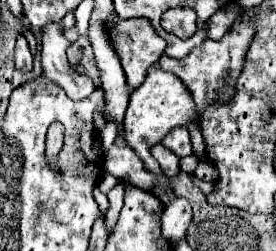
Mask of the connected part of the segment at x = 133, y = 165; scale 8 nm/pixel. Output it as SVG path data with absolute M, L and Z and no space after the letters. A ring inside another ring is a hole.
M121 136L105 154L105 172L113 174L117 180L125 178L141 190L151 190L151 186L155 184L155 176L143 168L139 156L129 146L125 146Z

